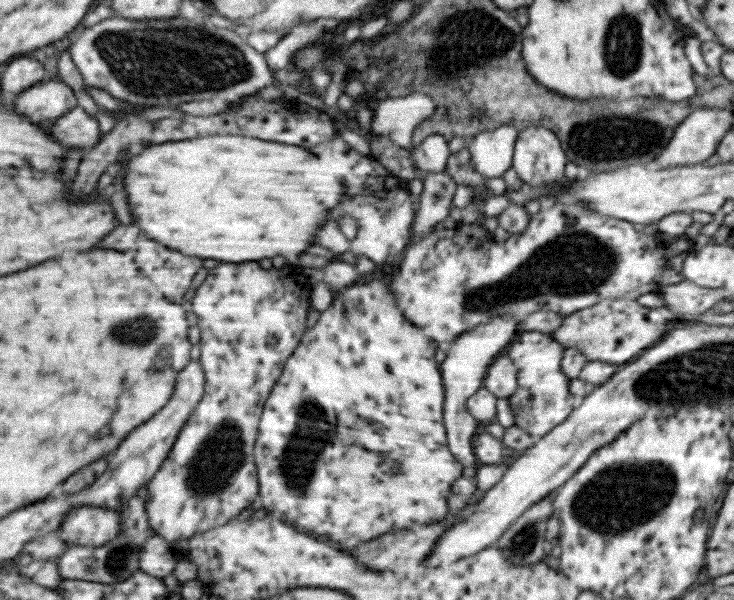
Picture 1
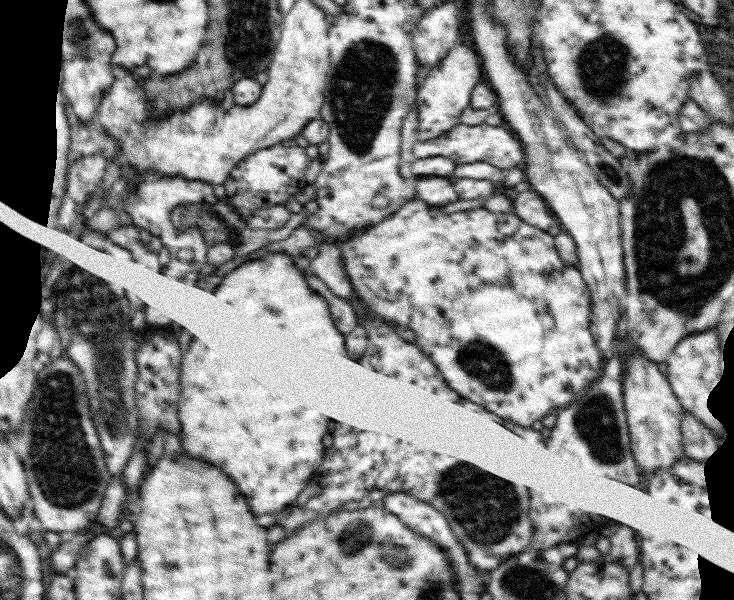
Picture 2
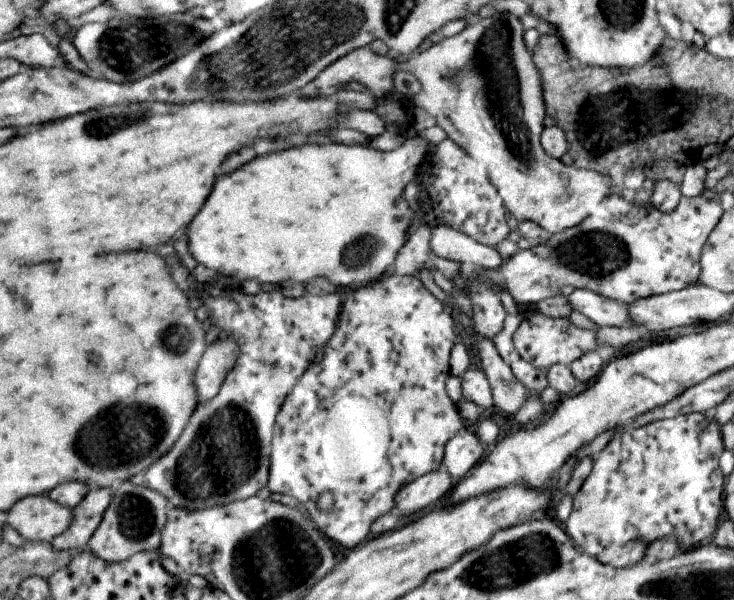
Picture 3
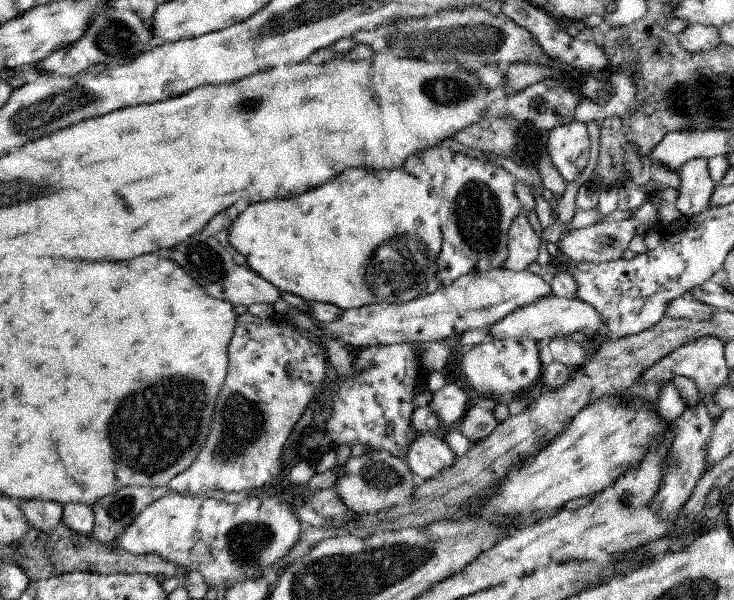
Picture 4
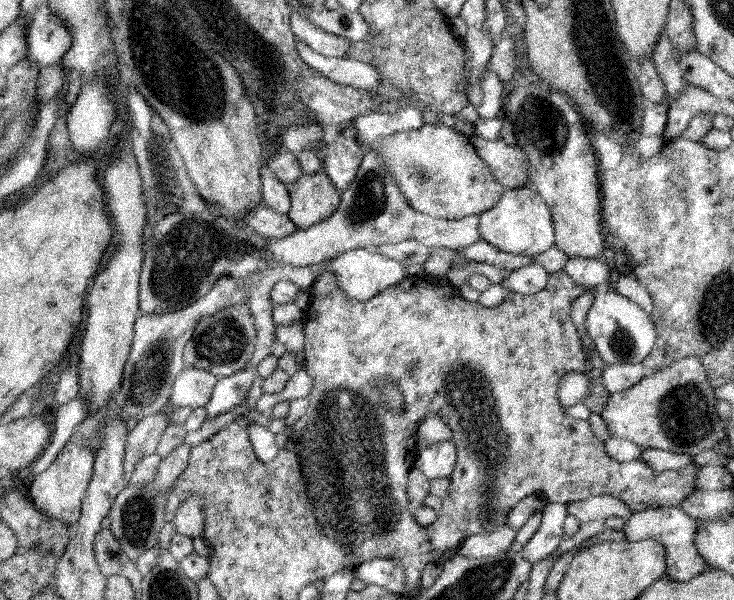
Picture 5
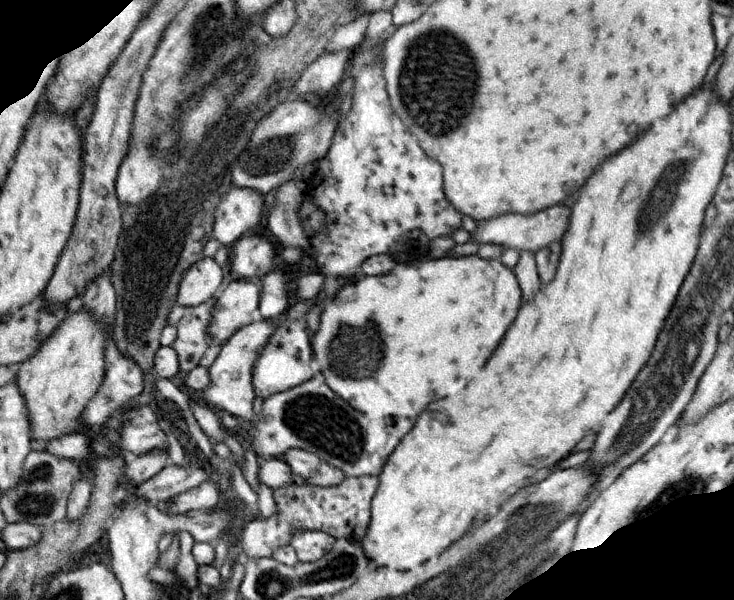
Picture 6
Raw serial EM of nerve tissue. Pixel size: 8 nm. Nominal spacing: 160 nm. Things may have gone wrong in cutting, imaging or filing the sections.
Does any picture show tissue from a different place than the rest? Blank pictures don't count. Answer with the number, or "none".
5

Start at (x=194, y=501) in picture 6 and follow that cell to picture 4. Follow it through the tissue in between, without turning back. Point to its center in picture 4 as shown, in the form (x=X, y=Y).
(x=602, y=244)

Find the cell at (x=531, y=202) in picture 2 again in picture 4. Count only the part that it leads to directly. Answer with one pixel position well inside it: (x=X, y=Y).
(x=425, y=457)

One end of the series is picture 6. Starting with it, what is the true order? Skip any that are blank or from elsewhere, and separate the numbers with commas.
6, 4, 3, 2, 1

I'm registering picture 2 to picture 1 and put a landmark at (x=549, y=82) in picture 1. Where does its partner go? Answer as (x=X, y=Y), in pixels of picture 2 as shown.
(x=194, y=75)

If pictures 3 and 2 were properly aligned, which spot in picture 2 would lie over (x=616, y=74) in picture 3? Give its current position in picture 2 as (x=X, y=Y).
(x=201, y=3)

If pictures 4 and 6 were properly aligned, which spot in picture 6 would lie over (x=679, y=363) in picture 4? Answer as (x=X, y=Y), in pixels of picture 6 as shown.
(x=76, y=446)

